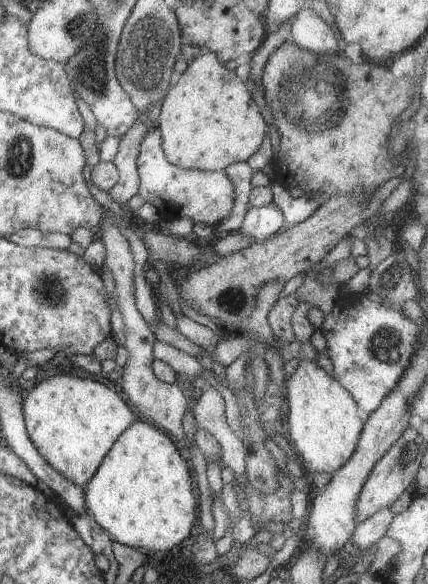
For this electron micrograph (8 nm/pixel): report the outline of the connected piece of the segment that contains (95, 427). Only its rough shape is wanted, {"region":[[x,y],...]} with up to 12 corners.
{"region":[[53,375],[22,412],[37,453],[84,488],[134,422],[118,390]]}

